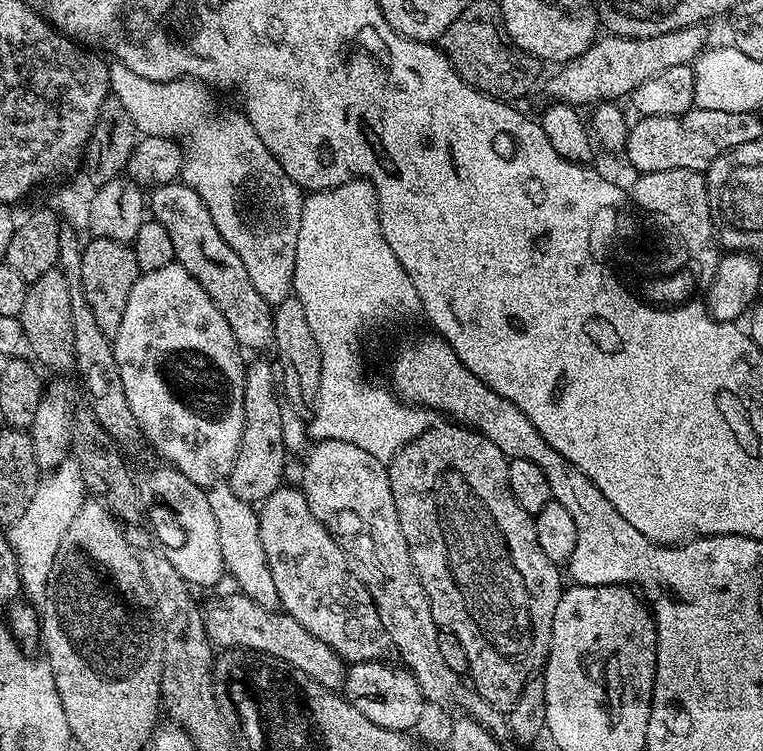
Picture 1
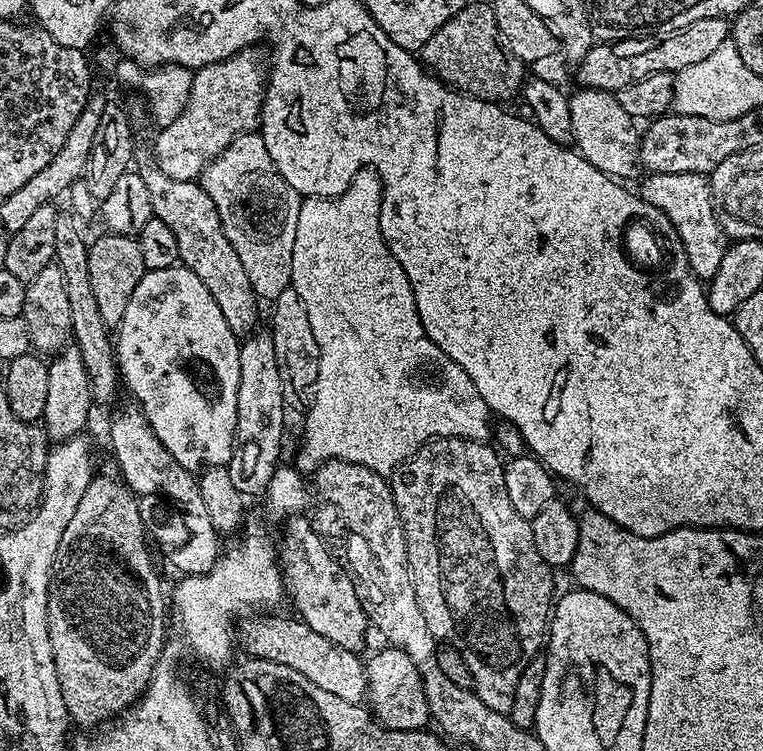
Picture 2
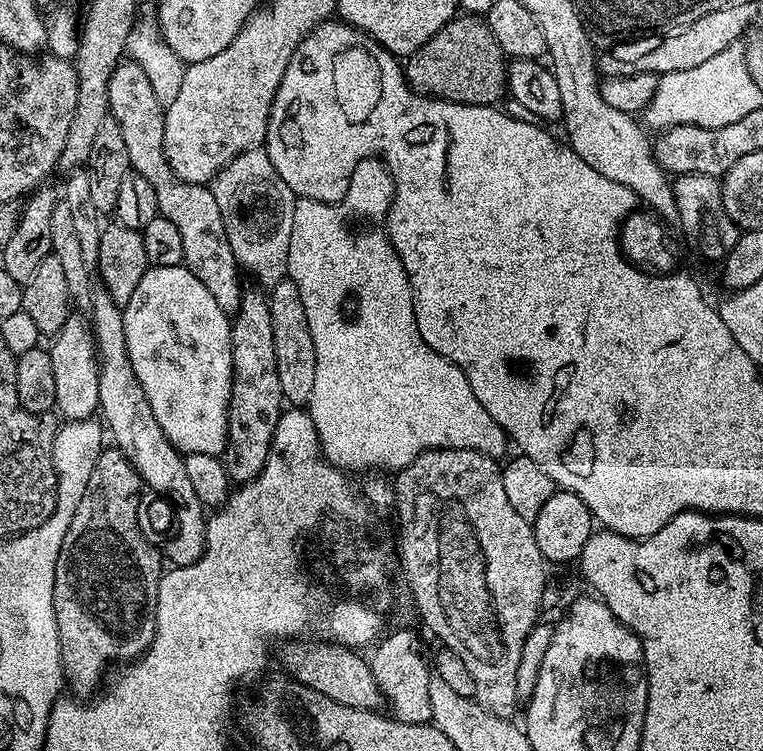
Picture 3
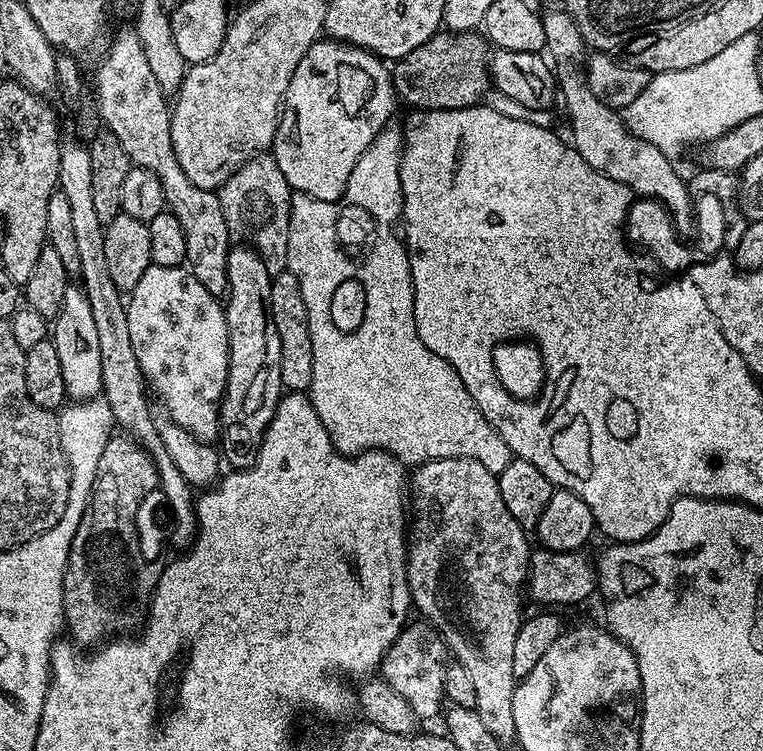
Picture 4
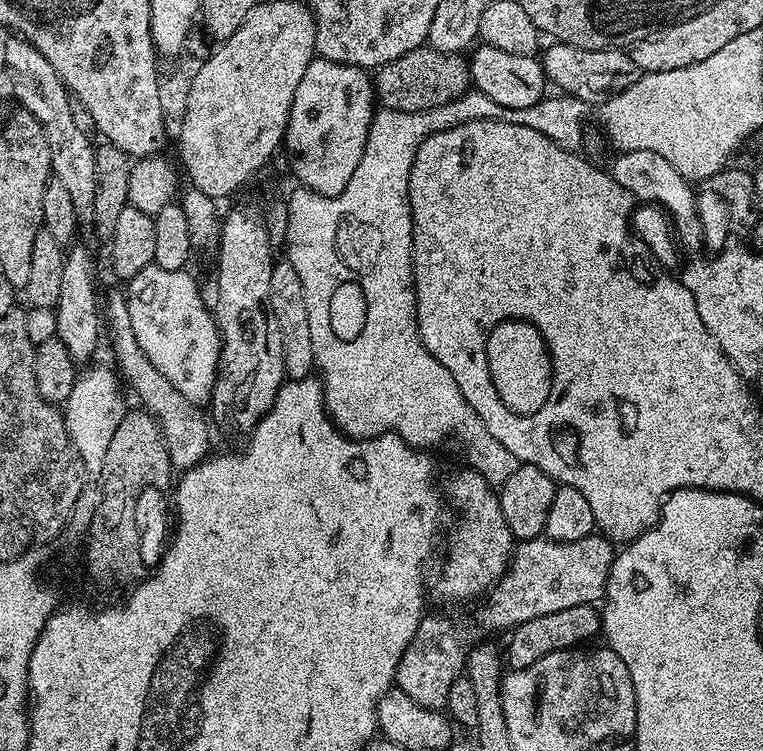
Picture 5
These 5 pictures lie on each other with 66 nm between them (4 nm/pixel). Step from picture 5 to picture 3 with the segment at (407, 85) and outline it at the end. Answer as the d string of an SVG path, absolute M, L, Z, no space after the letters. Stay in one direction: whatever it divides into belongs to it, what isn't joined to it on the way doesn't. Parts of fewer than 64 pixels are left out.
M460 14L431 36L405 59L404 75L416 92L459 104L490 104L503 101L508 86L509 61L498 46L487 19Z

